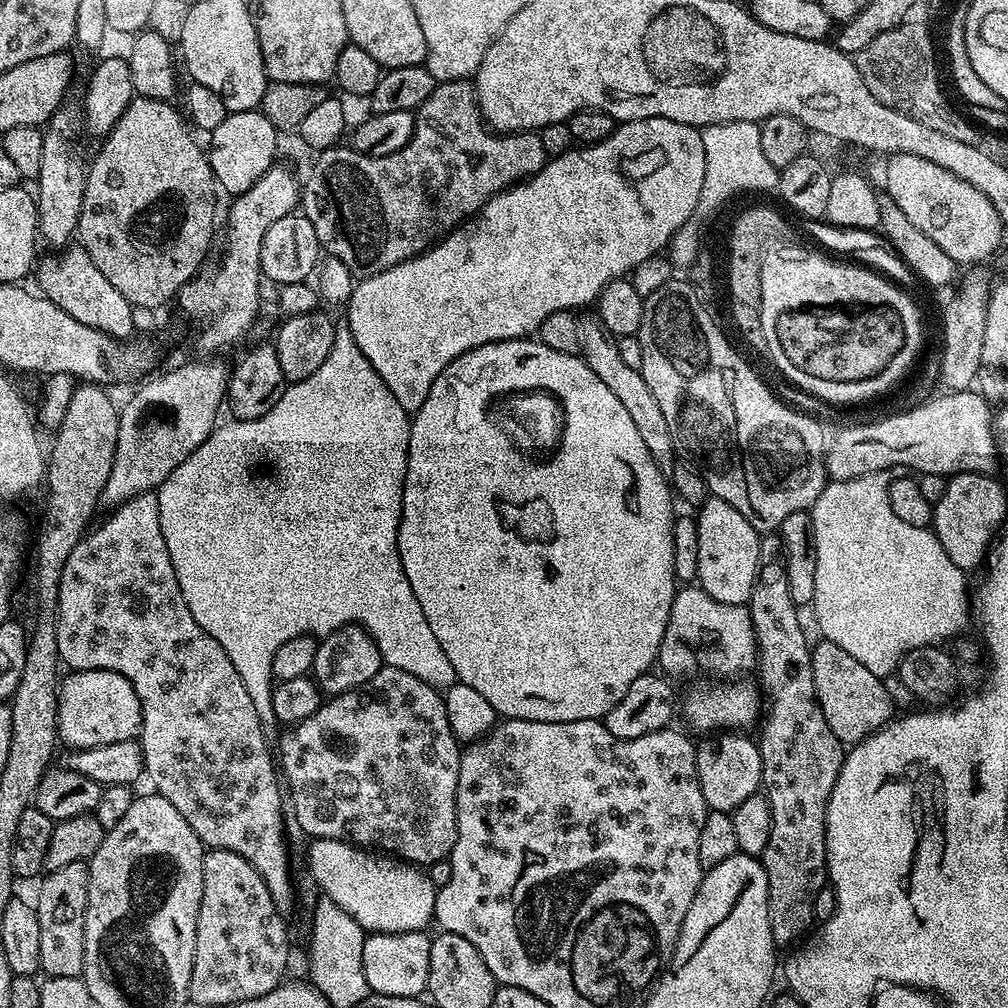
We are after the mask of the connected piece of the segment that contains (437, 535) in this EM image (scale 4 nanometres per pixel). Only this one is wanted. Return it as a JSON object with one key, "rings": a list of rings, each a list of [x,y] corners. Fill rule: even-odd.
{"rings":[[[525,338],[478,346],[454,358],[454,362],[450,362],[450,366],[434,378],[434,386],[430,386],[426,402],[422,402],[410,420],[408,465],[396,549],[402,570],[410,582],[410,590],[414,590],[418,606],[422,606],[422,614],[426,614],[426,622],[430,622],[430,630],[434,630],[438,646],[442,646],[446,658],[450,658],[457,681],[470,686],[470,690],[478,690],[500,718],[578,722],[604,717],[620,701],[622,694],[630,690],[634,678],[645,675],[660,655],[662,634],[666,634],[670,606],[678,591],[678,577],[674,570],[672,500],[674,492],[669,481],[658,470],[650,450],[646,450],[646,442],[642,442],[630,414],[626,414],[622,402],[614,398],[612,391],[604,388],[602,378],[598,378],[598,374],[594,374],[579,355],[562,354],[558,350],[550,350],[550,346],[540,343],[539,339]],[[521,385],[528,390],[547,390],[563,407],[564,431],[558,447],[551,453],[552,460],[527,460],[518,449],[512,448],[511,438],[488,413],[495,396],[503,397],[509,390],[519,389]]]}

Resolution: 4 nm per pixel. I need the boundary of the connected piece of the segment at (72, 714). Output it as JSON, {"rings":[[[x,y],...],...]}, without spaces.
{"rings":[[[72,670],[59,681],[56,731],[59,739],[69,744],[69,749],[91,750],[136,740],[143,723],[138,694],[122,674],[110,670]]]}

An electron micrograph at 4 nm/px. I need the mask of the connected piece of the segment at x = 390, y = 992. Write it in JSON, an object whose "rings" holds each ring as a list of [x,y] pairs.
{"rings":[[[374,932],[366,935],[362,967],[369,990],[377,996],[420,998],[428,991],[432,936],[423,932]]]}

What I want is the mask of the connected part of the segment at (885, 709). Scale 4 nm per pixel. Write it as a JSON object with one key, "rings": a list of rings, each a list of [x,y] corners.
{"rings":[[[825,639],[819,643],[812,648],[812,673],[822,714],[826,714],[826,723],[830,725],[830,730],[834,730],[834,738],[838,738],[841,744],[861,744],[893,719],[892,696],[884,685],[887,683],[881,677],[870,674],[862,662],[854,662],[854,658],[850,658],[842,646]]]}

